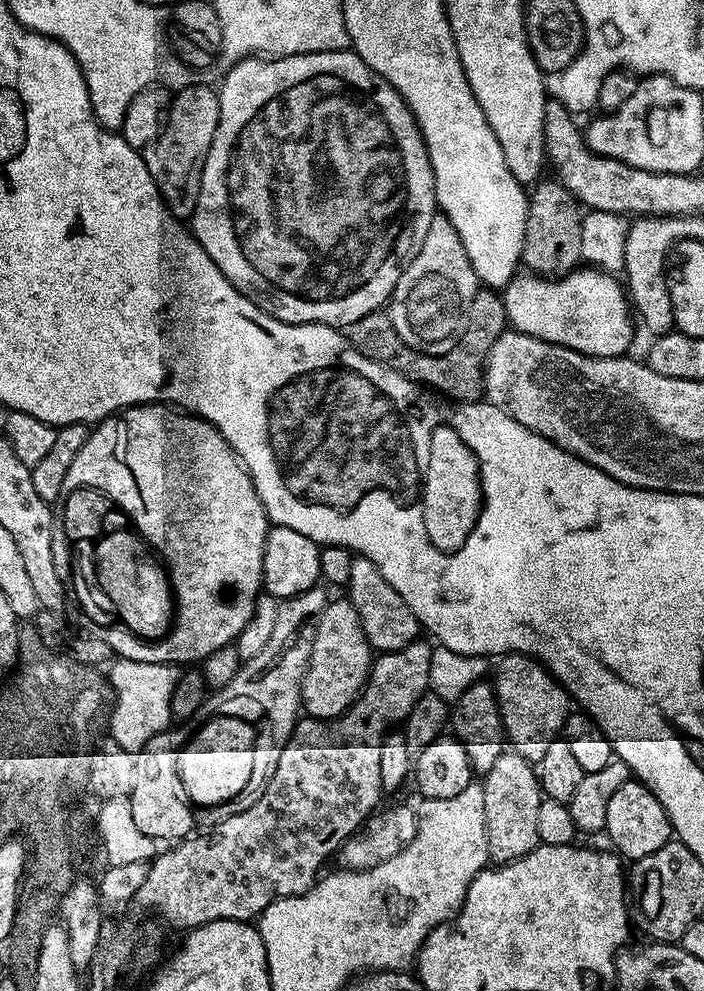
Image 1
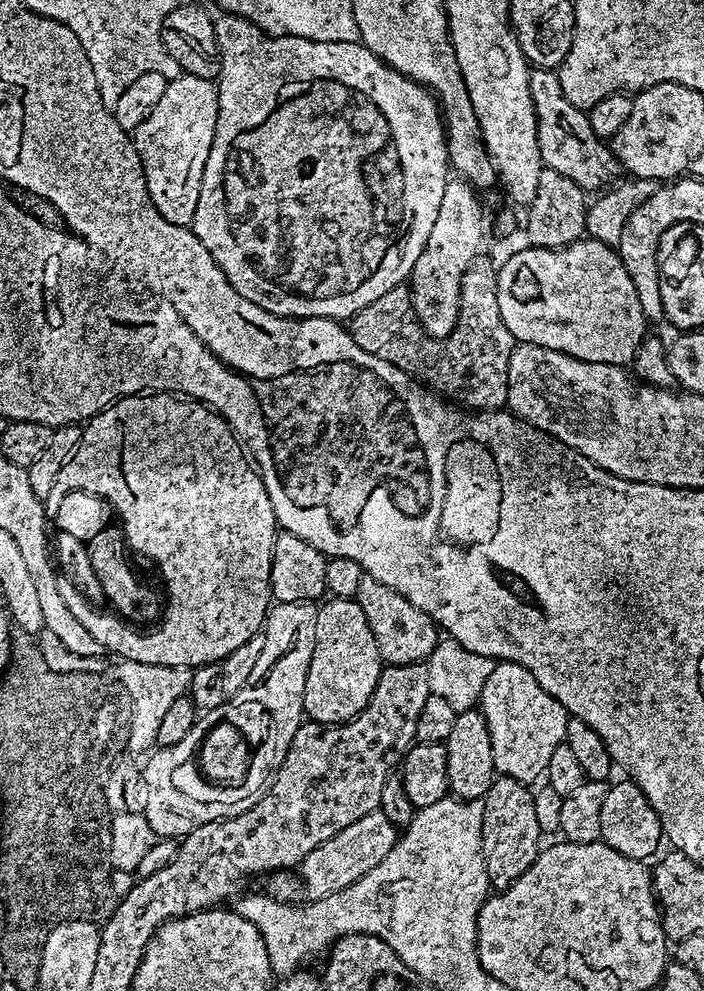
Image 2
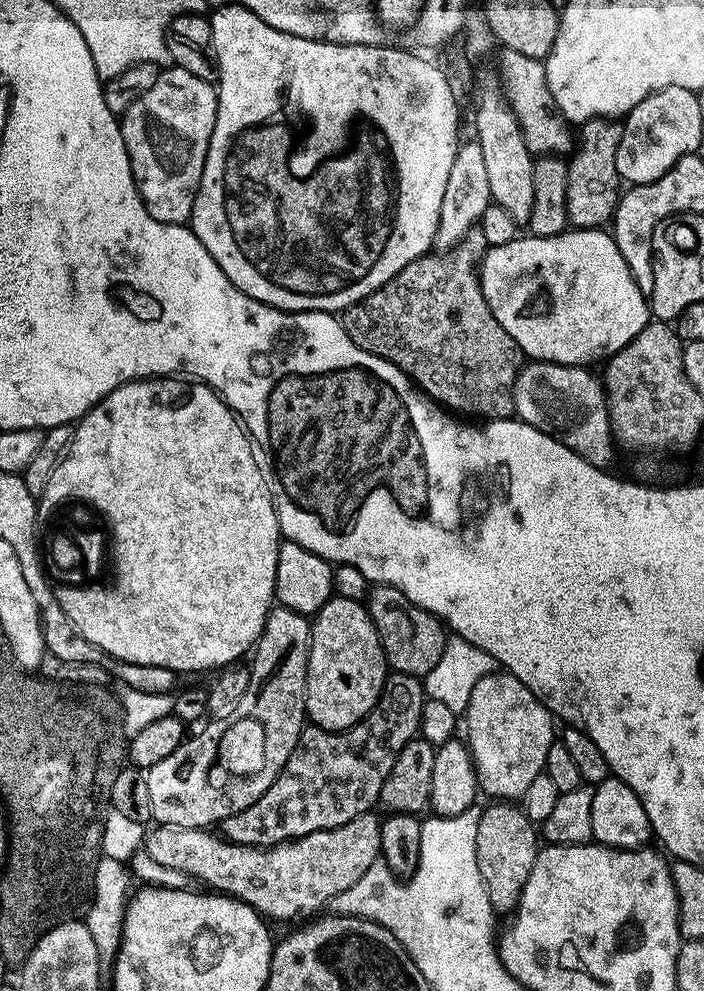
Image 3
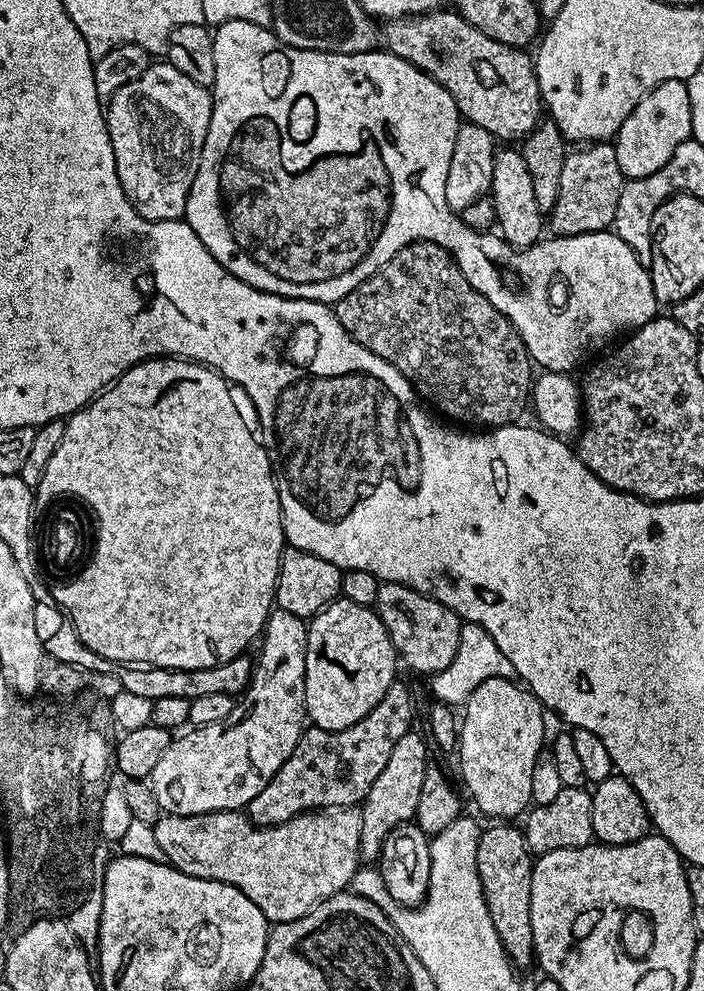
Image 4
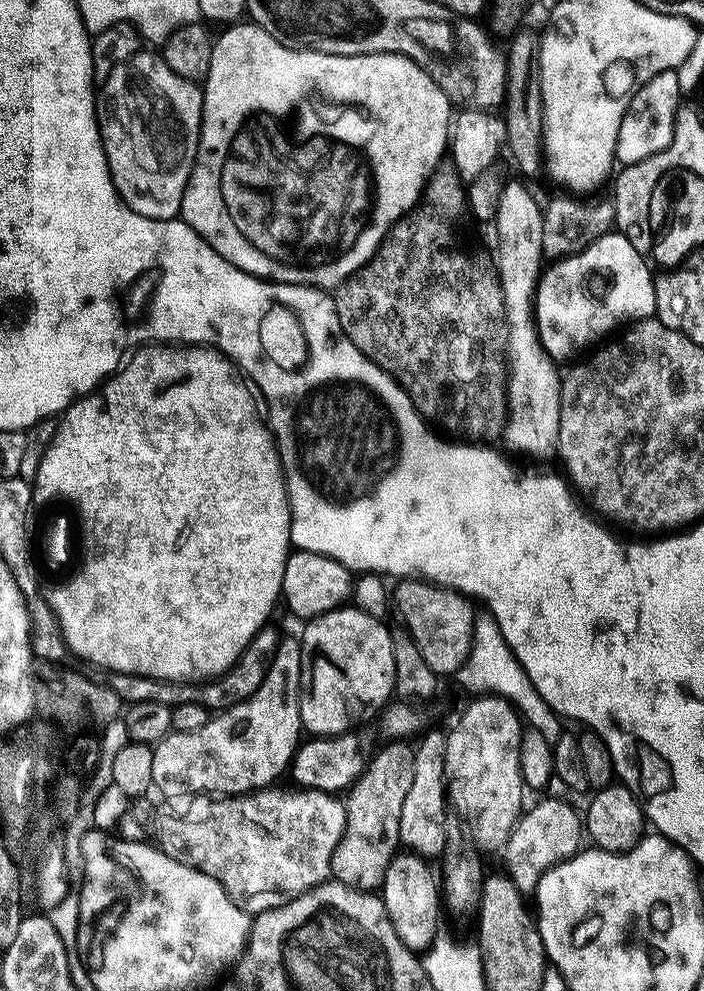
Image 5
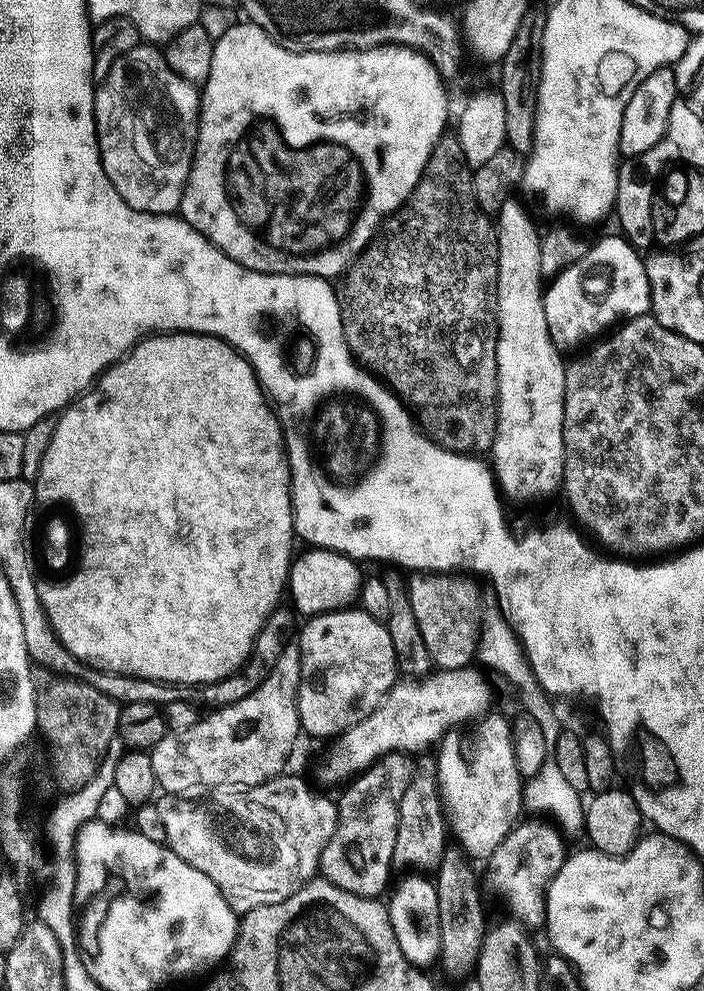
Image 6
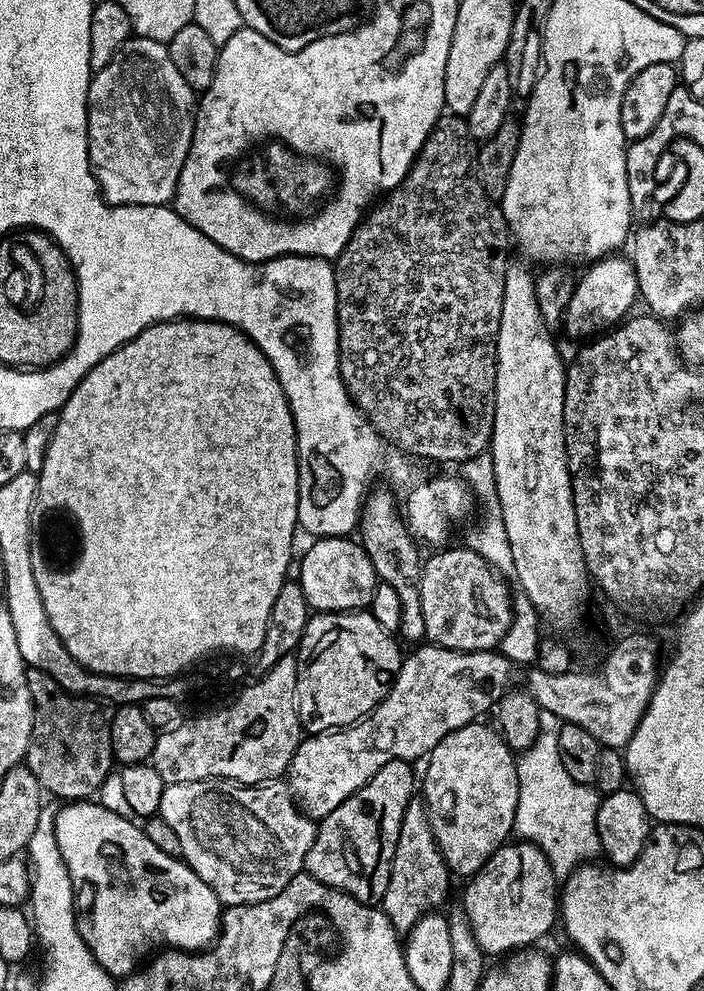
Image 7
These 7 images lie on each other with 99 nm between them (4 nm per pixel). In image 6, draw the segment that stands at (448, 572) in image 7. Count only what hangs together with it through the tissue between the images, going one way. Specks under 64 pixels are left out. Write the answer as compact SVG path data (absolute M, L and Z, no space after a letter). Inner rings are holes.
M447 571L416 574L407 581L414 612L429 658L439 669L464 668L473 663L480 638L480 588L464 576Z

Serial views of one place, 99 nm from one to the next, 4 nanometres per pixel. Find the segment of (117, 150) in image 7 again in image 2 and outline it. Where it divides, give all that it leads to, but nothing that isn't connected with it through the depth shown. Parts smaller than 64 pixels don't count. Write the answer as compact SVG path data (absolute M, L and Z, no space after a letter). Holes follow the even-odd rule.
M181 74L168 82L158 106L150 110L150 118L131 133L132 143L138 150L142 170L146 178L146 190L162 218L183 228L191 225L194 210L198 210L198 194L202 190L202 174L206 170L206 158L210 158L210 146L214 142L214 130L218 122L217 85L206 78Z

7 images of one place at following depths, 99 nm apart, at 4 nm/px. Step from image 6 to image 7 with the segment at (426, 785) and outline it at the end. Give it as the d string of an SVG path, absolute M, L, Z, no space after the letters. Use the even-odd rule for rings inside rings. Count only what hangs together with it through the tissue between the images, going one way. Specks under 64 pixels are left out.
M413 798L402 816L402 830L398 834L398 846L394 850L394 862L390 870L390 882L382 901L384 913L390 918L396 931L411 932L413 926L428 912L439 909L448 896L450 869L432 833L428 809L420 798Z

